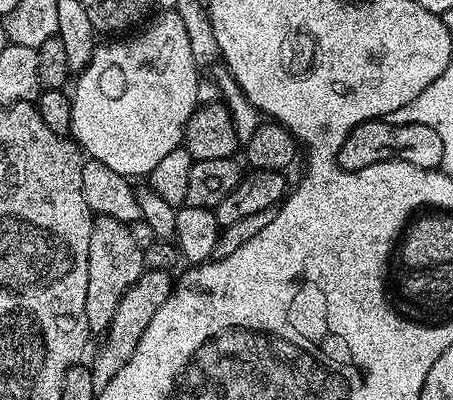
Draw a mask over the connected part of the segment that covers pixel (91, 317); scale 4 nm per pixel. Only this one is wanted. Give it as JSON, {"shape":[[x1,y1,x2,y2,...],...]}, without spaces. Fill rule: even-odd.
{"shape":[[95,216,92,235,88,239,88,295,84,298,84,313,91,334,105,334,112,323,112,315,116,315,116,309,120,307,120,301,132,283,140,279,146,269,143,252,132,240,132,231,127,222]]}

